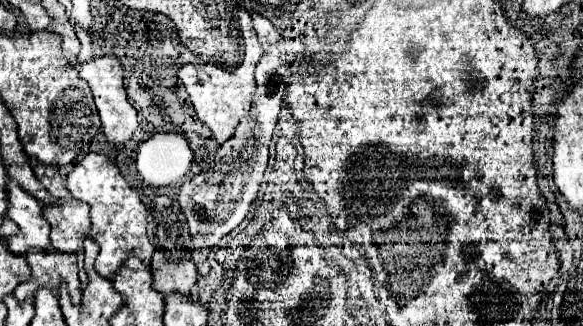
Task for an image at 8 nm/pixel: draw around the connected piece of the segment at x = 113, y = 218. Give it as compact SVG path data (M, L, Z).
M88 153L68 173L66 187L72 193L72 197L86 201L90 205L90 217L92 217L90 235L100 247L100 253L96 257L96 271L102 277L112 279L118 267L128 257L140 257L142 261L150 263L154 247L150 245L146 235L146 207L142 205L138 193L124 181L118 167L106 155Z

